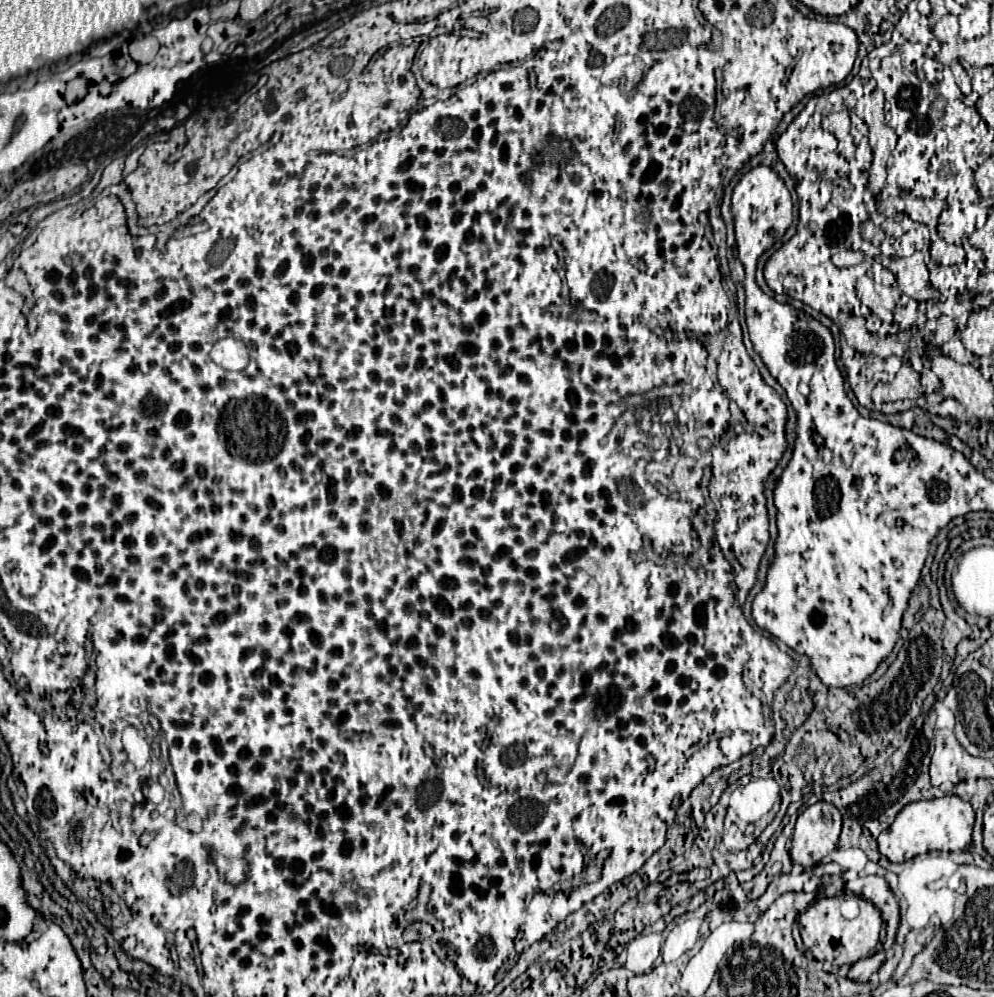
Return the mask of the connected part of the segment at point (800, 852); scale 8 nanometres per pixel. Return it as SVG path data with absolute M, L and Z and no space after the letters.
M819 801L807 807L799 817L793 831L791 859L793 863L813 869L827 857L839 841L841 813L833 803Z

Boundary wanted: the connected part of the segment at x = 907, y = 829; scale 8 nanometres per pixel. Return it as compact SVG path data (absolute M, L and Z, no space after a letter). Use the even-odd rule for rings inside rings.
M947 795L941 799L931 801L917 801L909 803L893 821L893 825L879 835L879 851L883 857L887 857L891 863L903 863L917 855L929 853L929 851L963 851L971 843L975 823L975 811L969 801Z

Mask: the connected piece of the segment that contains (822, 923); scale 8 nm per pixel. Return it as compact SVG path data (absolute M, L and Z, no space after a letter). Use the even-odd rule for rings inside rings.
M845 895L819 897L797 919L799 929L801 929L801 939L803 939L803 945L807 947L807 951L811 951L817 961L829 961L833 965L833 969L839 969L841 965L853 965L865 957L871 957L875 953L877 943L879 943L881 925L883 925L881 911L865 899L859 899L857 919L851 919L851 921L845 919L841 915L843 901L845 901Z

